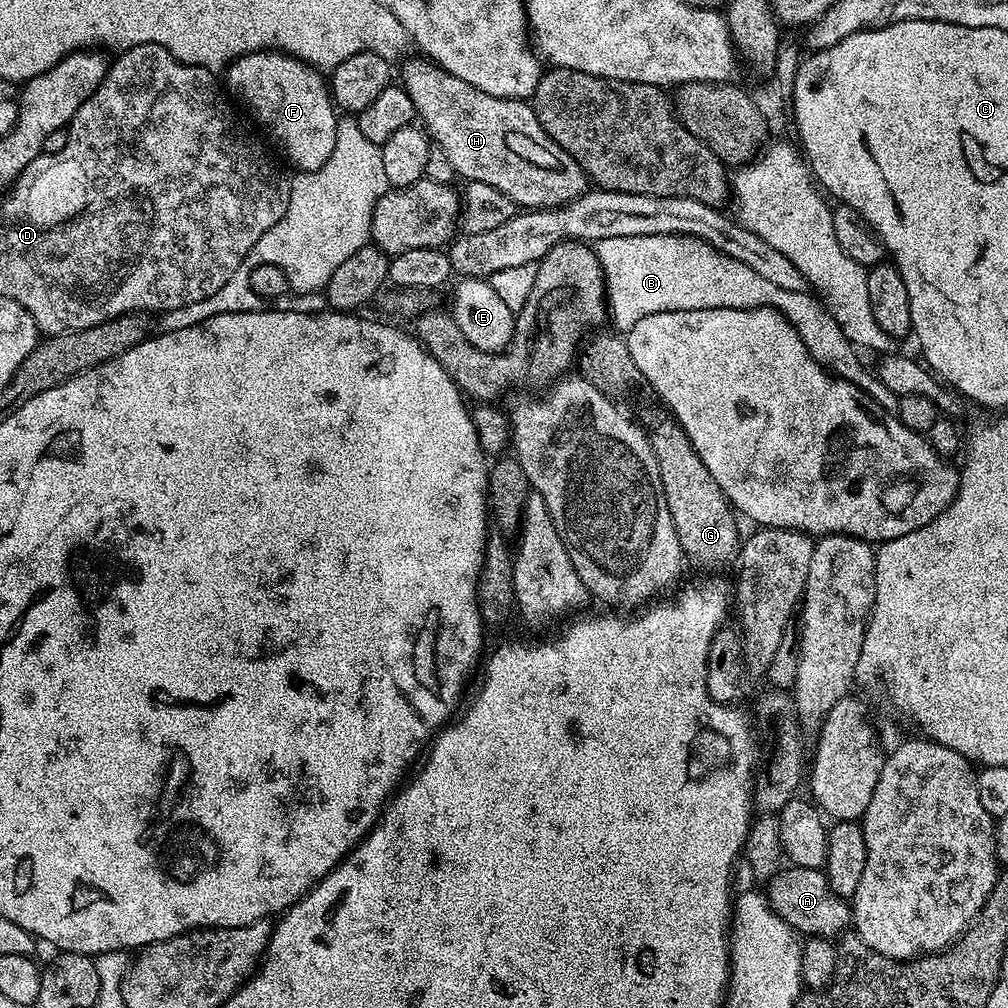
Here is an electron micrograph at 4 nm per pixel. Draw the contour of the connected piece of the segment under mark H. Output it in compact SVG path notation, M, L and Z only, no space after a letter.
M419 58L404 72L402 87L414 102L419 123L433 144L442 146L461 181L486 182L502 190L524 210L559 208L577 200L589 187L583 170L542 130L528 100L494 98L427 58Z

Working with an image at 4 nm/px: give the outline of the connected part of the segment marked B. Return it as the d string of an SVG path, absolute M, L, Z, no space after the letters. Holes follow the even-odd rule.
M693 236L602 238L595 241L594 251L604 271L606 312L620 334L627 334L634 322L646 318L646 314L715 308L746 310L761 303L756 288L772 288L772 283L754 274L750 266L742 266L742 262ZM736 276L745 276L745 285Z

